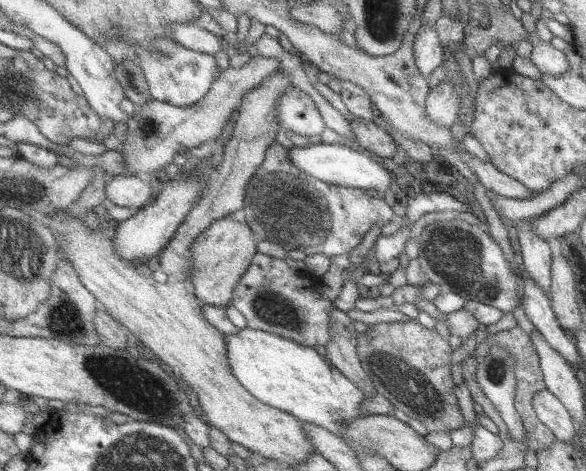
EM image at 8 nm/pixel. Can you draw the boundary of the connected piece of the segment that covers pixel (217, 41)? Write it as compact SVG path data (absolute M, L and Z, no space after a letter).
M177 22L171 26L172 38L178 44L196 52L203 52L215 55L226 46L226 37L214 36L204 28L197 27L196 24L187 22L182 24Z

